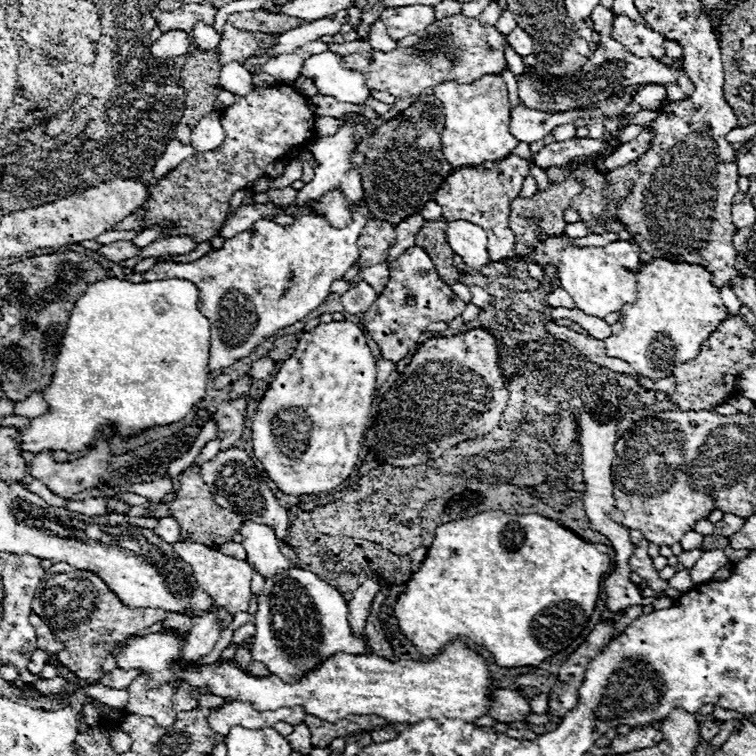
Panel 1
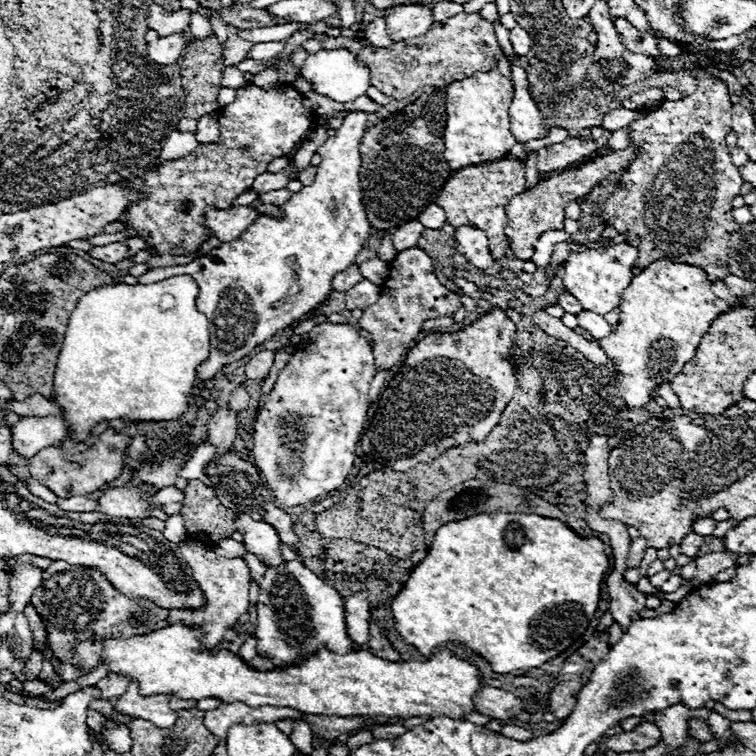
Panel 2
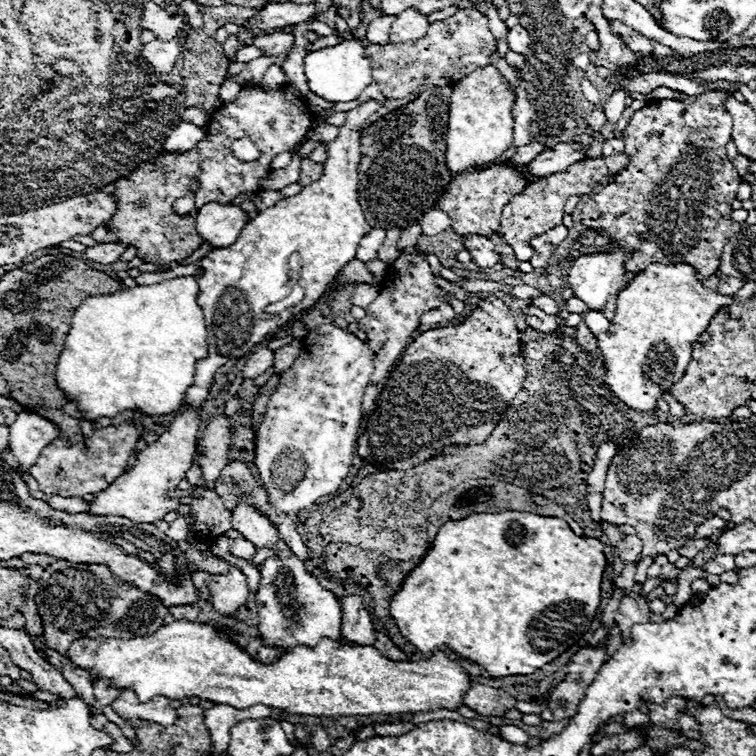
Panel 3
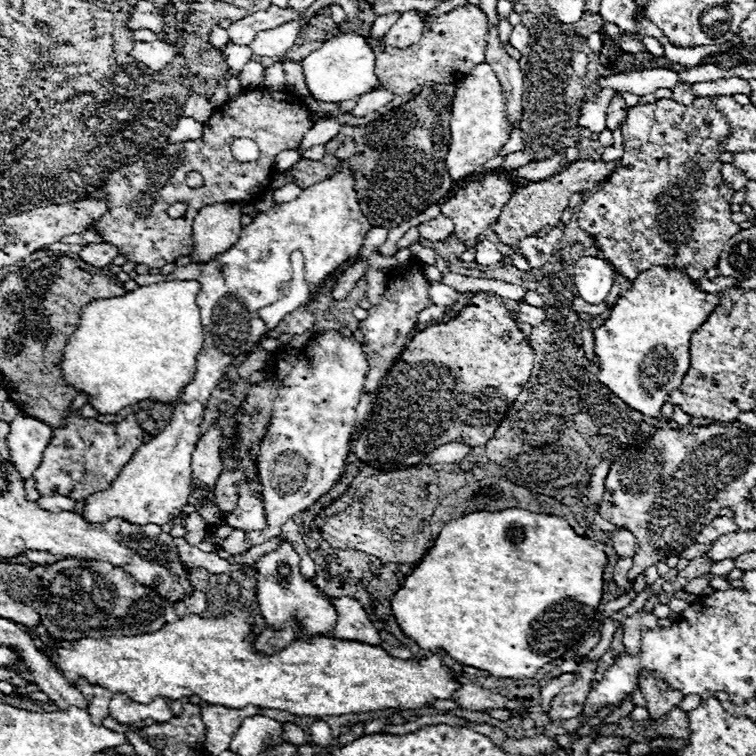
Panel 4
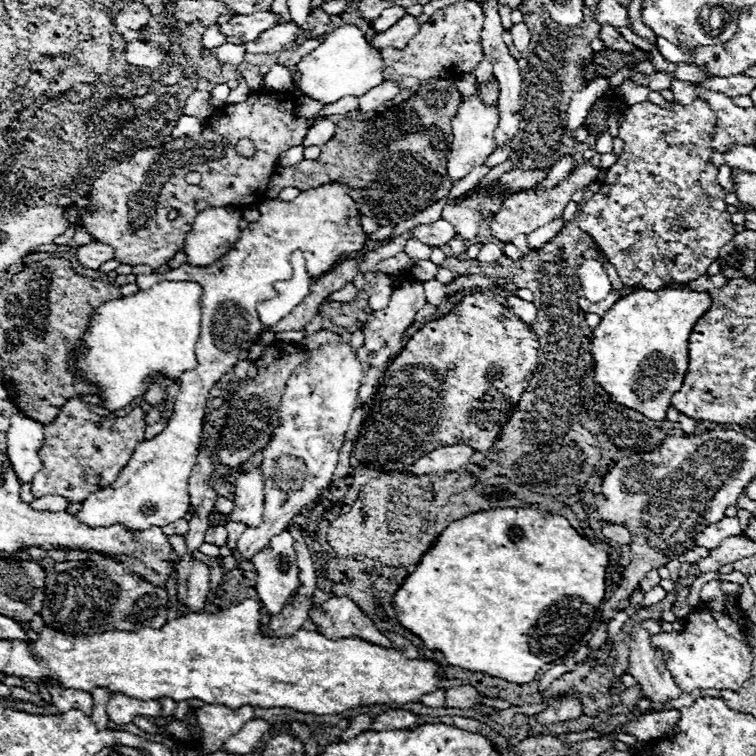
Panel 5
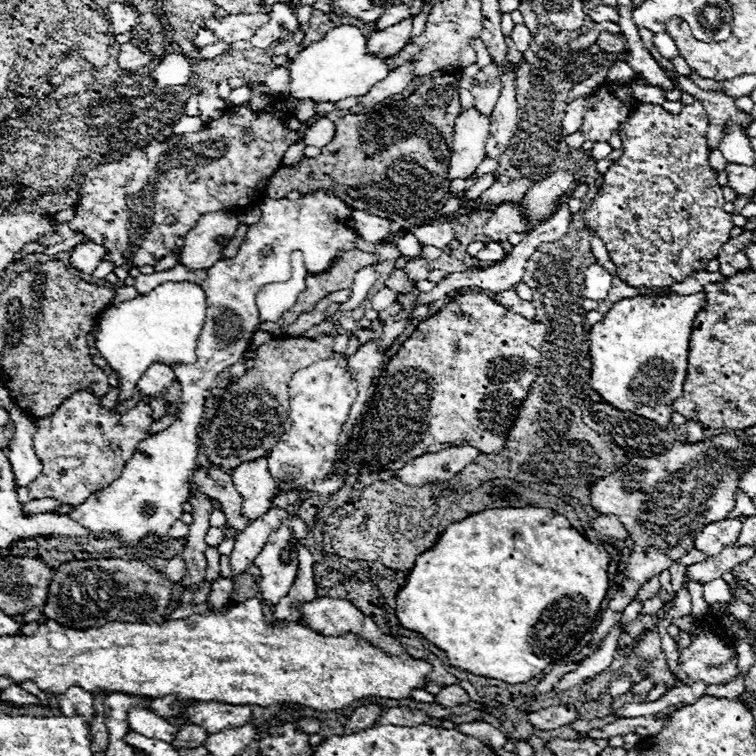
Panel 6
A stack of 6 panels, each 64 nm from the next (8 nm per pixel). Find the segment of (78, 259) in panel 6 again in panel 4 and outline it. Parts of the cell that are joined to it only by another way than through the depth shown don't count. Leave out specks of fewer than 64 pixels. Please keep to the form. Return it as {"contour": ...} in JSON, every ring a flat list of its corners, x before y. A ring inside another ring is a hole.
{"contour":[[100,242,100,244,88,244,84,246,80,252,80,258,96,268,102,268,102,266,108,266,118,254,120,250,114,246,114,244,108,244,108,242]]}

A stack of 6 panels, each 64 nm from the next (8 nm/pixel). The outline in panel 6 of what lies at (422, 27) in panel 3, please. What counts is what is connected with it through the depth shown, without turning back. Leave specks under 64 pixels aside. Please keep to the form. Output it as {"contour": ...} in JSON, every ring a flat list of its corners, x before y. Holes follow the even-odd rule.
{"contour":[[406,18,386,30,378,30,368,38,370,54,378,58,388,58,390,54,402,50,412,34,412,18]]}

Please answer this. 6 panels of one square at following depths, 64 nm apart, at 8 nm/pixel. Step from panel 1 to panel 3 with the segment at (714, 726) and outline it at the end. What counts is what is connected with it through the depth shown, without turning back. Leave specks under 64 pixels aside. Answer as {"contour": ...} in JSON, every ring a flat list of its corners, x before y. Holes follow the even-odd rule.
{"contour":[[680,714,678,716,678,722,680,722,680,728,682,728,682,736,686,736,686,738,692,738,692,740,698,740,698,722,692,718,692,716,688,716,688,714]]}

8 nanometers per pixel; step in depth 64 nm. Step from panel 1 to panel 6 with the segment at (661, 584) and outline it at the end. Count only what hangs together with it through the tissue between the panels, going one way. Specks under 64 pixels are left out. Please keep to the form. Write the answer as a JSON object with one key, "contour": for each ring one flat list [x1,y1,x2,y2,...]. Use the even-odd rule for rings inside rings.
{"contour":[[598,514,592,522,592,528,608,538,616,538,616,540,628,540,628,532,626,528,622,526,622,522,614,516,602,516]]}

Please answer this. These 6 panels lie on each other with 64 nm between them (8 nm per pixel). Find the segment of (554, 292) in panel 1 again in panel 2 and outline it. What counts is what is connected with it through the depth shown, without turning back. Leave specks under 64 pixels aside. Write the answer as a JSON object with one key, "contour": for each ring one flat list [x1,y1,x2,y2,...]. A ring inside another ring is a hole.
{"contour":[[562,292,562,294,558,294,558,298,556,298,556,304,558,306,562,306,566,312,570,312,570,314,578,314,580,310,582,310,582,306,580,306,580,302,572,296,572,294,568,294,568,292]]}

